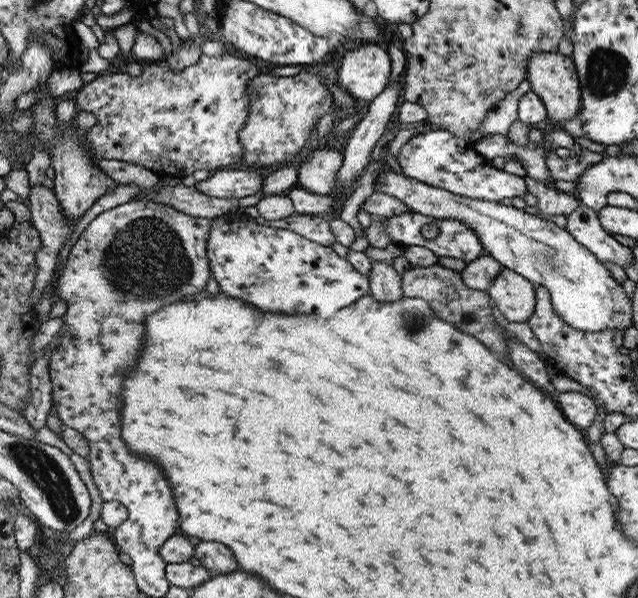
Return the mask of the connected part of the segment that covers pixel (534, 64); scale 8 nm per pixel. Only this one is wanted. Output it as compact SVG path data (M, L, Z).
M537 51L529 55L525 80L531 84L531 91L543 101L549 118L561 123L577 115L581 107L581 88L578 72L571 56L565 56L559 51Z

